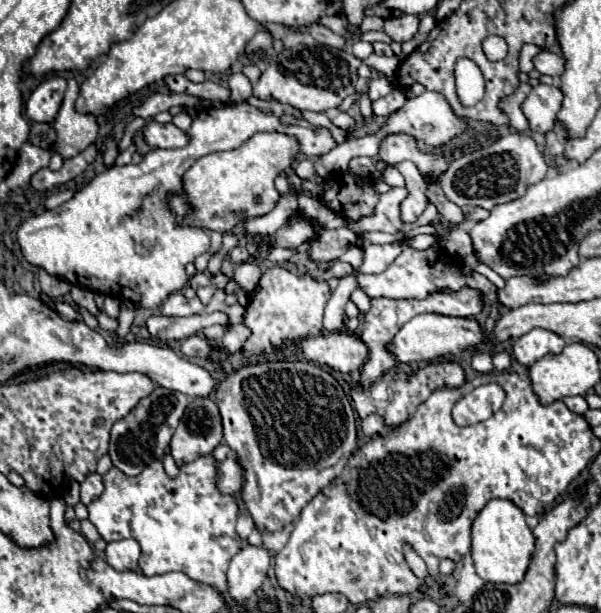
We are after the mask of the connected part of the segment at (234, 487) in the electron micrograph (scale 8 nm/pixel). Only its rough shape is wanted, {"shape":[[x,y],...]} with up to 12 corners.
{"shape":[[236,456],[218,468],[218,490],[240,494],[244,468]]}

